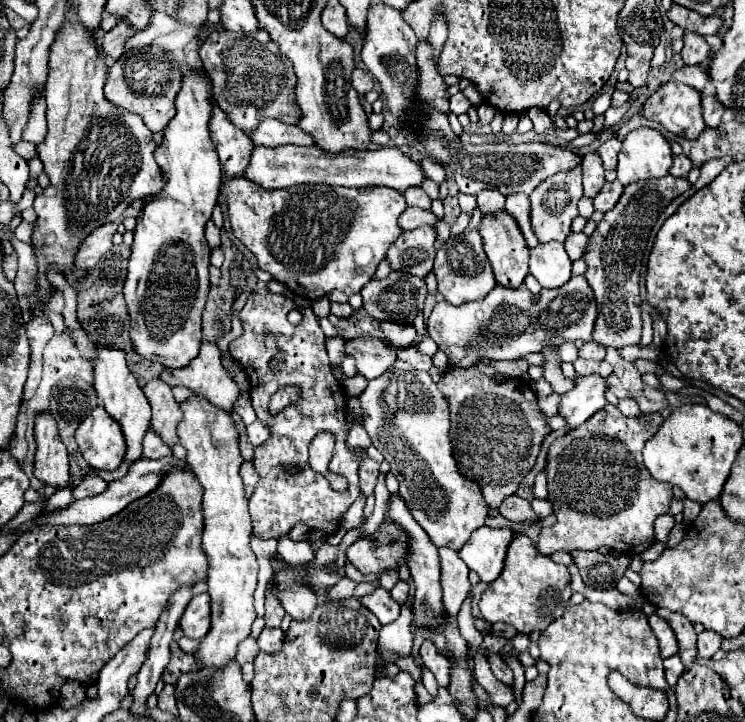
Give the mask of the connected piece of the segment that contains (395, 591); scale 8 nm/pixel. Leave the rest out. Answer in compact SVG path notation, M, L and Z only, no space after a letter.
M400 580L400 582L390 590L390 594L392 594L392 598L394 598L396 602L404 604L409 595L409 586L406 582Z

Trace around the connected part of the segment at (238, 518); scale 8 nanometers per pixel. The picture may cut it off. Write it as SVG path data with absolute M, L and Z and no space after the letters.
M194 394L190 400L182 402L182 412L184 420L178 426L178 436L180 444L188 452L188 468L194 472L204 490L202 550L206 552L210 564L206 584L212 606L212 622L210 632L194 650L194 660L202 668L224 668L226 664L234 662L238 644L250 636L250 626L256 620L254 590L258 564L254 552L250 550L252 520L248 514L248 500L244 498L244 484L238 474L242 464L238 450L238 430L228 412L216 408L200 394Z

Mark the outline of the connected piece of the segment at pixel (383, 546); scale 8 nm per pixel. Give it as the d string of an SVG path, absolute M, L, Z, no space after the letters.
M384 522L374 536L356 540L346 550L346 560L354 564L362 574L384 572L388 568L398 568L398 560L408 554L406 534L398 524Z

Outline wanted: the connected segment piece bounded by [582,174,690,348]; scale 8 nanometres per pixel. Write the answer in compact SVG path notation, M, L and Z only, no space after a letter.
M662 176L658 180L642 180L638 184L624 186L624 192L618 204L604 214L604 220L598 224L596 232L588 240L588 248L584 252L584 260L588 264L586 280L594 290L598 304L598 318L594 324L592 340L602 346L624 348L628 344L638 344L642 334L642 318L640 318L640 264L644 256L644 248L648 244L648 236L652 226L656 224L660 212L682 192L690 188L686 178Z

